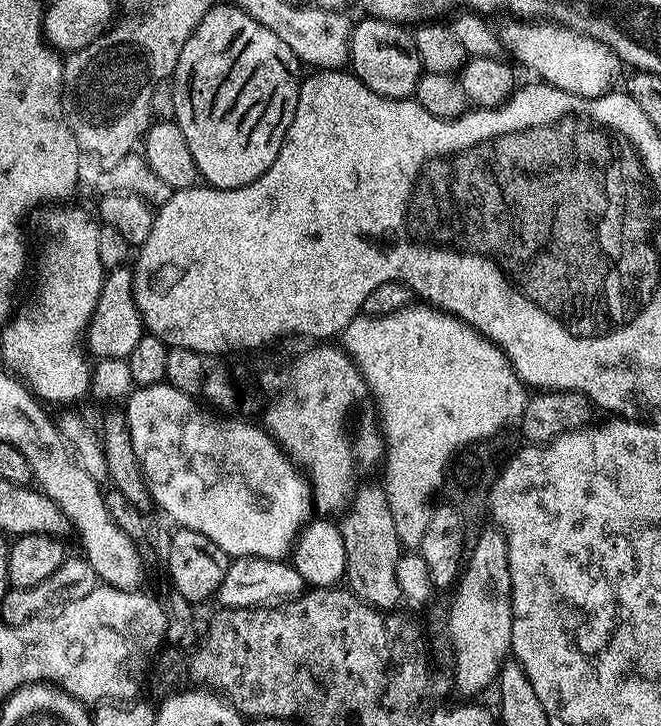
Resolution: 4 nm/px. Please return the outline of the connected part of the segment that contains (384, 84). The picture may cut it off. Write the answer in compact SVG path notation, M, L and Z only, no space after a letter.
M364 18L352 29L351 71L374 94L391 100L407 100L415 93L422 75L420 55L407 27L389 20Z

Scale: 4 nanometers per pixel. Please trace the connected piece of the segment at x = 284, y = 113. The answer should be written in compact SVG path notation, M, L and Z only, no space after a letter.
M224 2L224 4L217 3L213 6L206 14L206 18L202 18L202 22L198 22L198 26L192 31L190 38L186 38L186 46L182 46L182 50L178 54L178 62L176 69L172 71L170 83L174 94L174 122L182 130L182 134L186 138L186 146L190 146L190 154L194 154L197 173L203 179L205 176L208 179L205 181L211 187L241 188L254 182L262 174L266 174L266 170L270 170L274 158L278 158L278 150L284 144L286 130L290 126L290 122L294 118L294 110L298 106L302 65L300 59L294 54L294 50L290 50L290 46L286 46L286 42L282 42L282 38L278 38L278 34L266 30L266 26L262 26L262 22L258 22L253 16L234 7L230 2Z

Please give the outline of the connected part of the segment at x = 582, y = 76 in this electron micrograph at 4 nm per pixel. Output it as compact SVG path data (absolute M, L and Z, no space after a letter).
M551 22L508 23L512 24L506 25L504 32L499 33L505 53L511 56L512 52L518 63L525 64L536 75L533 77L582 98L598 98L613 91L615 84L612 83L620 76L622 62L606 42L598 42L598 38L590 38Z

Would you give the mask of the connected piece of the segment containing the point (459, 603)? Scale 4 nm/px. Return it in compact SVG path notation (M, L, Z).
M492 526L481 534L476 545L471 545L466 556L466 563L454 585L456 597L450 601L448 609L450 638L455 648L456 688L461 697L476 698L479 692L497 683L500 668L509 659L512 650L512 587L510 586L510 570L508 566L508 547L504 536Z

